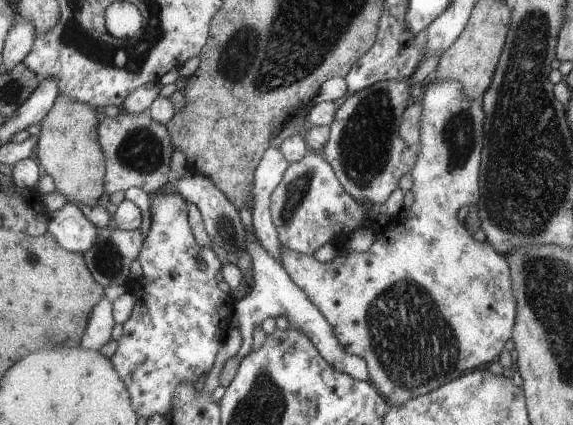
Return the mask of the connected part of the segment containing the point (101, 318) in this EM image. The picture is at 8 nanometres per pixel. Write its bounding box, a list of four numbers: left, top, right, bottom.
[80,296,112,351]

